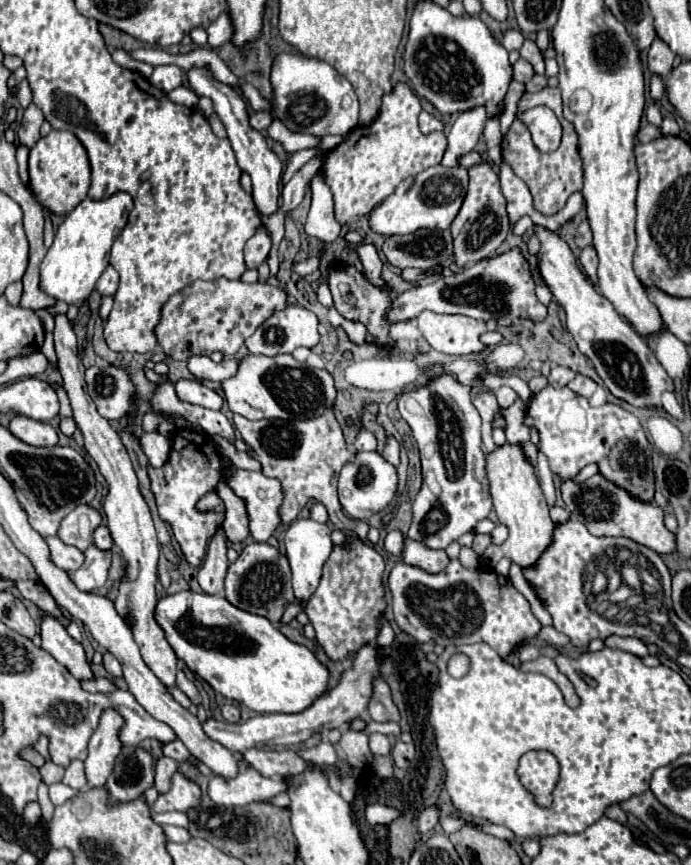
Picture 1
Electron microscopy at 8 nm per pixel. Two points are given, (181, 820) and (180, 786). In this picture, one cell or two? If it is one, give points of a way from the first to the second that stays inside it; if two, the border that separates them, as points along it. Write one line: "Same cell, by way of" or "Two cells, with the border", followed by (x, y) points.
Two cells, with the border (152, 811), (155, 811), (156, 813), (170, 811), (187, 813)

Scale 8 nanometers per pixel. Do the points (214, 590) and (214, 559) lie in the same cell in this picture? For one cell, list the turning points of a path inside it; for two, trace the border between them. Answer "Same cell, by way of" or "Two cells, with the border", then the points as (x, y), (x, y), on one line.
Same cell, by way of (208, 589), (206, 583)

